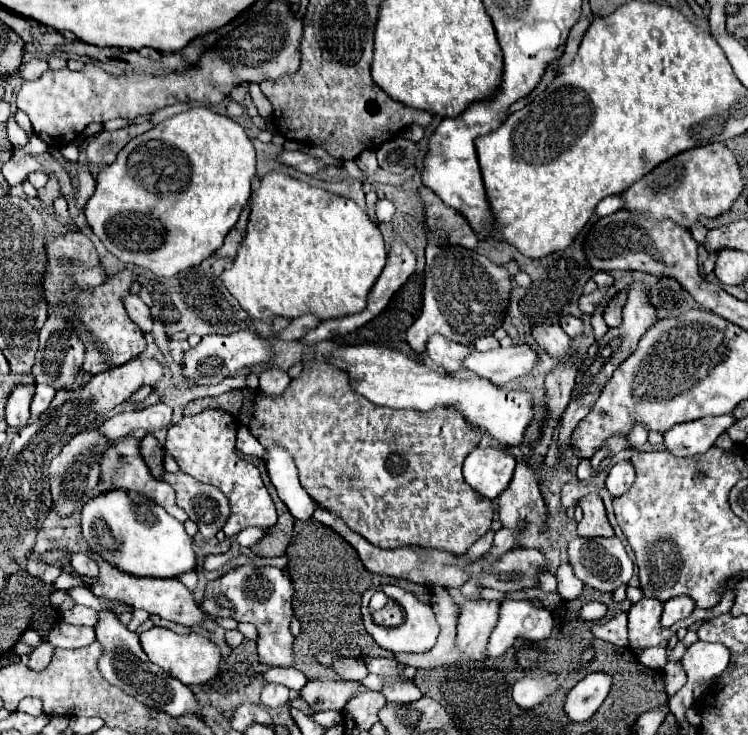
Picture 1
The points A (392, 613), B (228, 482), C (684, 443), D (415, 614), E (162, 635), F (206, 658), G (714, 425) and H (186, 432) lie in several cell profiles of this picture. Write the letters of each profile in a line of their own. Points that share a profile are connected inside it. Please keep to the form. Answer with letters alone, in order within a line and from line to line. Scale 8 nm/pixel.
A
B H
C G
D
E F

